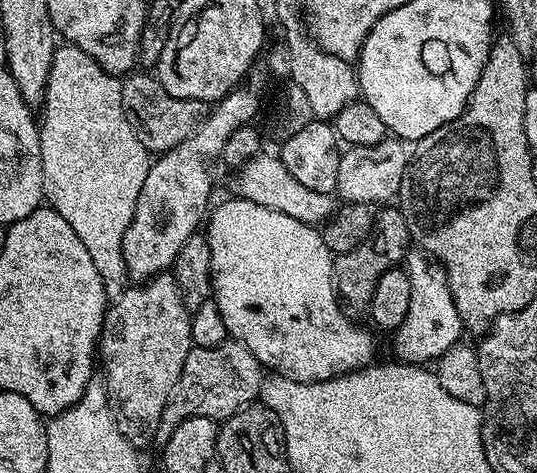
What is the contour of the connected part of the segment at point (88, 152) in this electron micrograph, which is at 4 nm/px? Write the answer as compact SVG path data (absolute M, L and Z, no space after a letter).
M62 44L52 56L52 72L48 72L46 99L40 107L40 129L38 131L42 149L42 193L51 210L60 212L76 236L88 248L100 280L104 280L107 299L118 298L128 286L128 275L124 264L122 241L128 224L136 212L136 200L140 200L140 188L144 188L144 176L148 176L152 155L136 140L132 124L128 124L122 107L122 83L110 74L88 52L69 44Z

